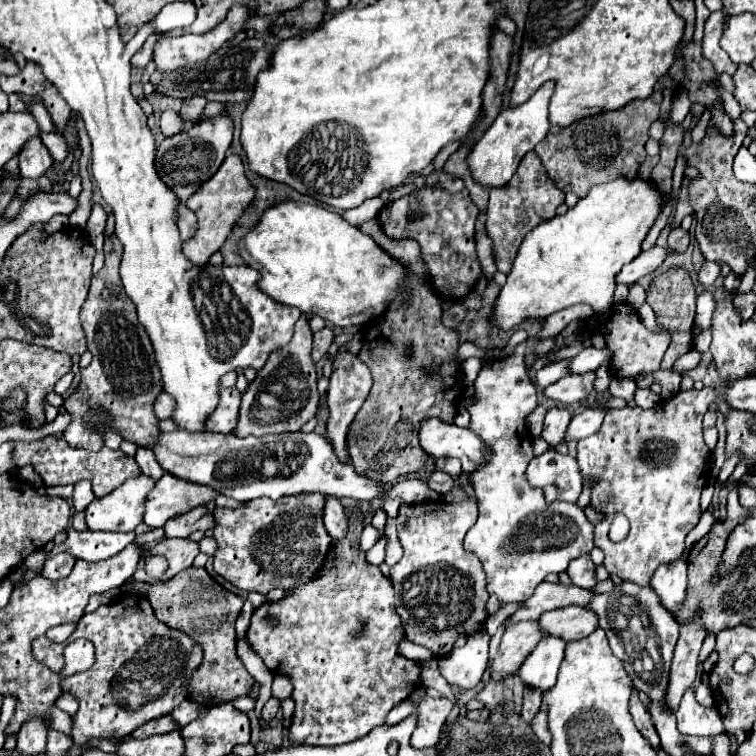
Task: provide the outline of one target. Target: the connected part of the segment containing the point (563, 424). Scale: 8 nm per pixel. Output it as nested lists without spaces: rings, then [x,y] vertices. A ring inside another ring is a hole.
[[[550,408],[544,420],[544,430],[542,430],[542,438],[554,448],[556,444],[564,442],[566,436],[566,428],[570,422],[570,412],[566,408]]]

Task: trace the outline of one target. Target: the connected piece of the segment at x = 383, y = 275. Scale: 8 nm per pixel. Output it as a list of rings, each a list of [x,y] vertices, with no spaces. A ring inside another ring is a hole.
[[[282,202],[264,210],[260,222],[238,242],[238,254],[242,260],[260,272],[258,288],[272,300],[286,306],[294,306],[300,312],[312,312],[332,322],[334,326],[362,326],[372,322],[384,312],[384,302],[392,302],[398,296],[400,284],[408,268],[390,258],[370,236],[350,226],[338,212],[304,202]]]

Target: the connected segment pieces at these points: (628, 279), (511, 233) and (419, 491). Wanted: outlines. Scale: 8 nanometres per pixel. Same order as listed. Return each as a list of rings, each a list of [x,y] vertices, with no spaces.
[[[654,246],[654,248],[650,248],[650,250],[644,250],[644,252],[640,252],[630,264],[626,264],[624,268],[622,268],[622,272],[618,274],[618,284],[622,282],[622,284],[634,284],[638,278],[642,278],[642,276],[646,276],[646,274],[650,274],[650,272],[654,272],[656,268],[660,268],[662,266],[662,262],[664,262],[664,258],[668,256],[668,248],[662,248],[662,246]]]
[[[528,152],[512,180],[490,192],[490,204],[486,210],[486,232],[492,238],[492,254],[496,260],[496,268],[504,274],[510,272],[512,262],[516,258],[516,252],[520,248],[520,242],[524,236],[536,228],[540,222],[550,220],[556,216],[556,208],[564,202],[564,192],[556,188],[556,184],[548,178],[540,158],[536,152]]]
[[[404,480],[400,484],[396,484],[386,498],[396,498],[400,496],[404,500],[404,504],[418,504],[418,502],[433,501],[437,502],[441,496],[430,490],[428,484],[422,480]]]

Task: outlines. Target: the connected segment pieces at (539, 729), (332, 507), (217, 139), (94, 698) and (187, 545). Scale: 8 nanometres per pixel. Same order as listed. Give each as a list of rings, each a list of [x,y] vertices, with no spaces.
[[[544,710],[536,714],[536,718],[534,718],[534,722],[532,722],[532,730],[534,730],[534,734],[550,748],[552,736],[550,736],[550,730],[548,730],[548,716],[546,716]]]
[[[328,496],[326,498],[326,508],[324,508],[324,524],[328,534],[340,542],[346,538],[346,530],[348,530],[348,516],[344,512],[344,506],[340,504],[340,500],[336,496]]]
[[[222,110],[218,116],[208,118],[204,122],[192,124],[190,128],[184,128],[182,132],[164,138],[164,142],[158,146],[156,152],[156,172],[160,180],[182,200],[186,202],[224,162],[226,150],[232,142],[232,118],[228,116],[228,110]]]
[[[120,596],[114,604],[84,614],[76,632],[66,642],[74,642],[78,638],[90,640],[96,648],[96,660],[90,670],[62,680],[62,688],[80,700],[80,708],[72,718],[72,738],[80,748],[86,748],[92,738],[130,736],[138,726],[170,714],[182,700],[186,700],[186,684],[202,660],[198,644],[194,644],[194,640],[190,640],[184,632],[158,622],[144,596]]]
[[[160,540],[154,548],[150,548],[146,554],[162,554],[170,560],[170,578],[174,578],[178,572],[192,566],[192,560],[198,556],[198,544],[192,540]]]

